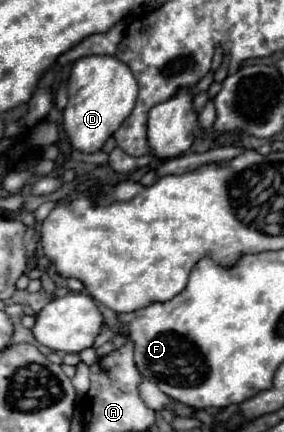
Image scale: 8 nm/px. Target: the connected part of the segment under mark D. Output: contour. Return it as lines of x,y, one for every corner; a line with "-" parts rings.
92,55
82,57
70,75
68,81
68,107
64,109
64,131
74,149
82,153
96,153
102,149
108,137
118,129
118,125
126,119
126,113
134,109
134,101
138,95
138,85
126,65
116,57

